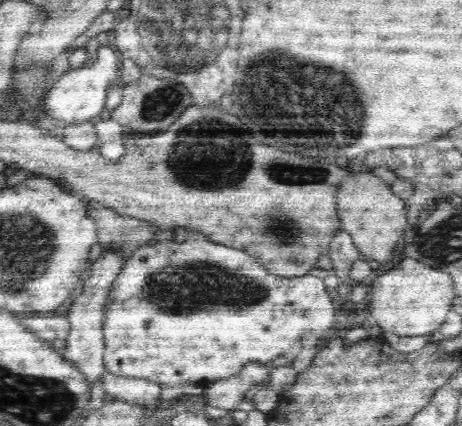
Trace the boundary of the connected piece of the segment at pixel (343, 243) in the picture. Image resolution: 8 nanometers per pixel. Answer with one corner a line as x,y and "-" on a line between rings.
340,228
331,243
328,255
333,263
333,271
339,277
341,284
352,283
351,267
359,259
359,253
351,235

